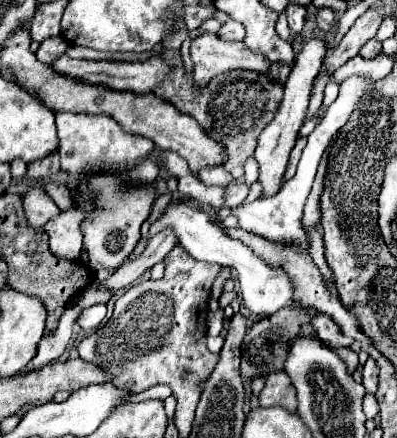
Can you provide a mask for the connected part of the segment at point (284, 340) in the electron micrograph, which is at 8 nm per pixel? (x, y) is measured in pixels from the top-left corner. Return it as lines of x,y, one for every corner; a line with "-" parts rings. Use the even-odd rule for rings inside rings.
292,303
288,307
284,307
282,311
268,315
264,319
260,319
258,323
254,323
242,343
242,379
250,377
268,377
272,371
282,371
290,345
296,337
318,337
314,331
314,311
310,307
304,307
300,303

